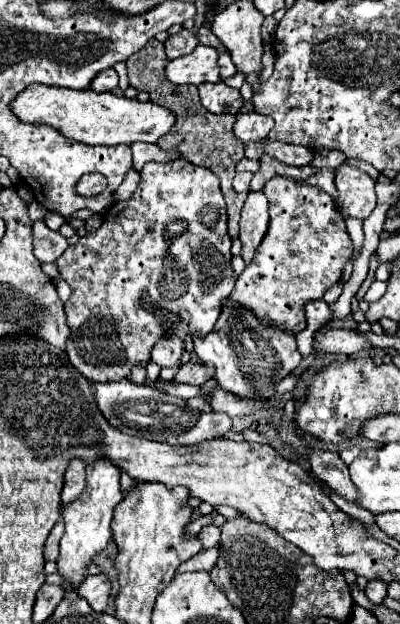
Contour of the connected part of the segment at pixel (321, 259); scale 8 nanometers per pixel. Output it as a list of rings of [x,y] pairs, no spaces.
[[[277,176],[265,182],[263,194],[269,200],[269,230],[257,248],[253,262],[249,262],[237,278],[229,300],[251,310],[265,326],[297,334],[307,326],[303,306],[321,300],[323,294],[341,280],[353,244],[341,212],[323,190],[303,184],[299,178]]]

